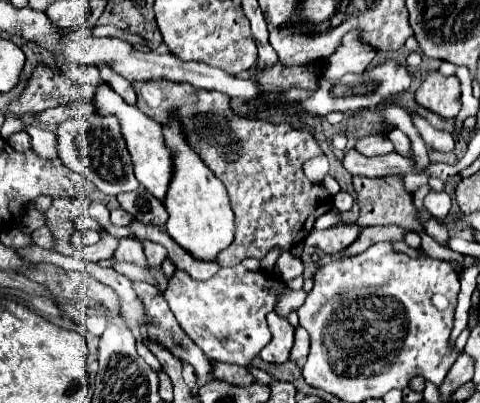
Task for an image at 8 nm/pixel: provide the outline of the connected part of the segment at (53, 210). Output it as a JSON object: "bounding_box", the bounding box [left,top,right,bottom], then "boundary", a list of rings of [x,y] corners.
{"bounding_box":[47,195,91,255],"boundary":[[[83,195],[77,197],[77,203],[73,199],[53,199],[51,207],[47,209],[47,227],[53,233],[53,251],[61,255],[73,255],[75,249],[71,245],[71,235],[75,231],[73,219],[83,215],[91,197]]]}

